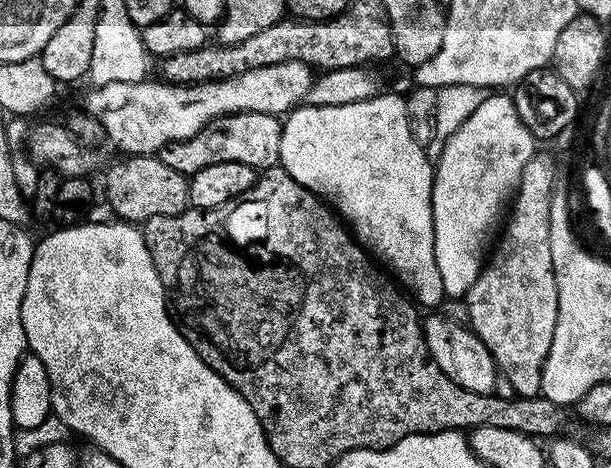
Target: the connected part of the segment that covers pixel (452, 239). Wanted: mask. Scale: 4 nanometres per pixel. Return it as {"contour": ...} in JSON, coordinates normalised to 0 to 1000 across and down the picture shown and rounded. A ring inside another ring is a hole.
{"contour":[[[830,199],[799,201],[797,214],[782,229],[781,241],[774,241],[774,250],[768,250],[768,259],[761,259],[761,267],[755,267],[755,276],[748,276],[741,293],[735,293],[717,348],[710,350],[705,395],[712,509],[709,541],[715,549],[715,575],[722,581],[725,626],[733,641],[756,641],[774,600],[791,581],[792,560],[812,509],[813,487],[825,466],[827,444],[849,397],[859,353],[877,323],[879,299],[869,291],[866,276],[859,276],[853,250],[846,250],[841,209]]]}

